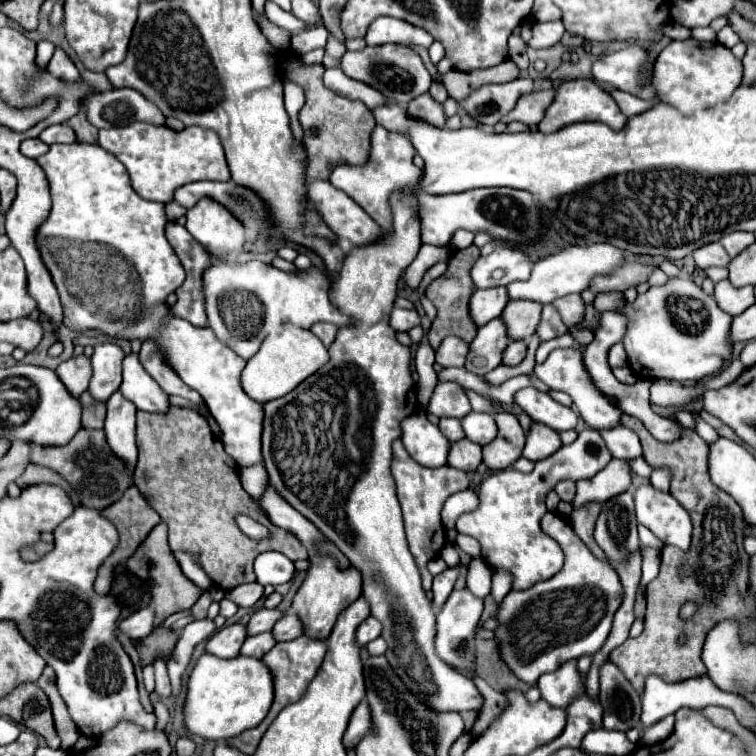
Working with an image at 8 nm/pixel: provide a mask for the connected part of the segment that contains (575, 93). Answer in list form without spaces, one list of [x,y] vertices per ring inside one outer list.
[[[566,80],[558,86],[556,98],[548,106],[544,120],[538,124],[538,130],[544,134],[550,134],[550,132],[558,132],[570,124],[576,124],[576,122],[604,122],[612,130],[622,130],[622,126],[626,126],[628,118],[620,112],[614,98],[608,92],[600,90],[592,80]]]

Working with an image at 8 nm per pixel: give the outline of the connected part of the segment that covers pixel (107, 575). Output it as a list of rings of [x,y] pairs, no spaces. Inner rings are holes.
[[[130,486],[118,502],[114,502],[114,504],[110,504],[106,510],[102,510],[102,516],[104,516],[104,518],[110,518],[110,522],[114,522],[114,526],[116,526],[116,530],[118,530],[118,534],[120,534],[120,544],[114,548],[114,552],[112,552],[112,554],[102,562],[102,566],[98,568],[98,578],[96,578],[96,582],[94,582],[94,592],[96,592],[96,594],[108,594],[110,584],[112,584],[112,570],[114,570],[114,566],[116,566],[118,562],[130,558],[130,556],[134,554],[134,550],[138,548],[138,544],[140,544],[140,542],[148,536],[148,532],[160,522],[158,514],[156,514],[154,510],[150,510],[150,506],[146,506],[146,500],[142,498],[142,494],[138,492],[136,486]]]

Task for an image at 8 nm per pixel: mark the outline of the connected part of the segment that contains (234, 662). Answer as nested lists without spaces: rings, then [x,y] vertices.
[[[202,654],[188,678],[188,692],[184,702],[184,726],[190,734],[206,740],[230,740],[242,734],[244,730],[258,726],[266,718],[272,700],[274,700],[274,686],[270,680],[270,670],[262,666],[262,660],[246,658],[246,656],[220,660],[214,658],[212,654]]]

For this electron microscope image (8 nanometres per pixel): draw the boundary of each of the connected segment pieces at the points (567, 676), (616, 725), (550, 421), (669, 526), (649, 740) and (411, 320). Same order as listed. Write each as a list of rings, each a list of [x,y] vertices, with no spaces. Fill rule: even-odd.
[[[566,662],[558,672],[544,674],[538,680],[538,690],[552,706],[568,708],[576,698],[584,694],[584,680],[576,668],[576,662]]]
[[[610,660],[600,666],[600,704],[606,712],[602,718],[602,728],[622,732],[638,728],[642,712],[640,696]]]
[[[524,388],[514,396],[514,402],[526,410],[526,414],[536,420],[542,422],[546,426],[550,426],[556,432],[562,430],[572,430],[576,426],[576,412],[572,408],[566,408],[562,404],[558,404],[556,400],[552,400],[546,392],[540,392],[536,388]]]
[[[650,484],[634,490],[638,524],[646,526],[662,544],[688,551],[692,522],[686,510],[668,492],[652,490]]]
[[[666,716],[664,720],[656,722],[650,730],[644,730],[644,736],[642,736],[642,742],[644,744],[654,744],[654,742],[660,742],[664,738],[668,738],[674,730],[674,716]]]
[[[392,308],[388,324],[396,330],[396,332],[408,332],[410,328],[420,324],[420,316],[416,310],[404,310],[404,308]]]

